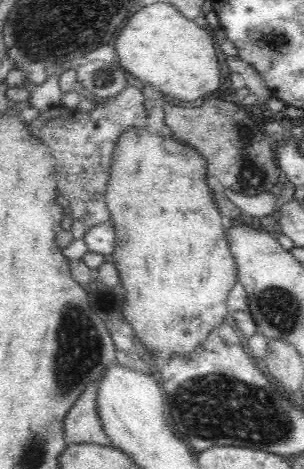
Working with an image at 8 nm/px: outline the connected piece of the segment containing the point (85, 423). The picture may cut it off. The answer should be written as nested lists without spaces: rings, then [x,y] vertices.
[[[99,381],[90,383],[71,404],[68,414],[64,417],[63,431],[66,447],[72,443],[111,445],[98,420],[95,405],[98,385]]]

